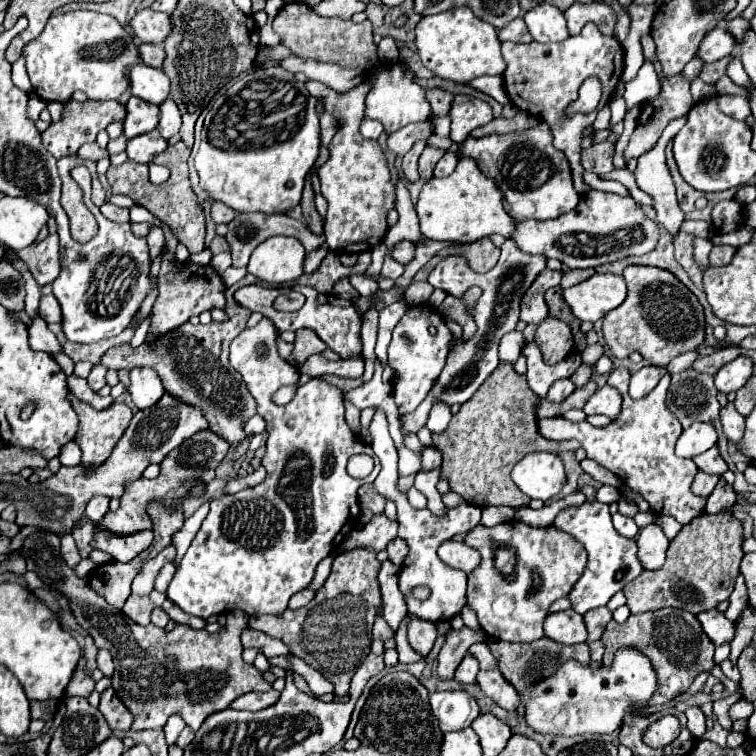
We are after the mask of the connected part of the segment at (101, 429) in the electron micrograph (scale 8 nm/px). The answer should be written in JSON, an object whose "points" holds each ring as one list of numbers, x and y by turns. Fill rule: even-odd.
{"points":[[71,393,69,399,73,399,73,409,79,417,75,443,83,451,81,463,85,467,93,467,109,457,113,443,129,425,133,413,125,403,113,403,109,409,97,411,89,403,83,403,77,397,73,397]]}

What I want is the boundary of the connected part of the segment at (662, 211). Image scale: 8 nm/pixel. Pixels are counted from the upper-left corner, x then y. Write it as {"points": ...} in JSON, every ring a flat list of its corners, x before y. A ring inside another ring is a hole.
{"points":[[686,116,672,120,663,131,653,149,639,157,639,165,637,165,637,169,635,169,637,185,639,185,645,193,649,193,649,195,653,197,653,201,655,201,655,211,657,211,657,221,659,221,659,223,669,231,669,235,671,235,673,239,677,237,679,227,681,227,681,223,685,221,685,213,679,209,677,195,675,195,675,185,673,185,671,173,669,173,669,169,667,169,667,165,665,165,665,148,669,140,675,137,686,122]]}

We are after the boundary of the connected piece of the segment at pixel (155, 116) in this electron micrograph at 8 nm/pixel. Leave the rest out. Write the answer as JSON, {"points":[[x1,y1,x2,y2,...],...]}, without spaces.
{"points":[[131,97,127,101,127,117,123,121,123,135,127,139,133,139,137,135,149,133,159,123,159,107,145,103,139,97]]}

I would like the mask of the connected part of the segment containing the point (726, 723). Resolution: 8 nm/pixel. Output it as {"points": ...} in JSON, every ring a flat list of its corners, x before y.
{"points":[[742,691,728,697,722,698,713,704,713,712,717,717,719,724,726,730,732,730,733,722,729,718,729,708,742,697]]}

